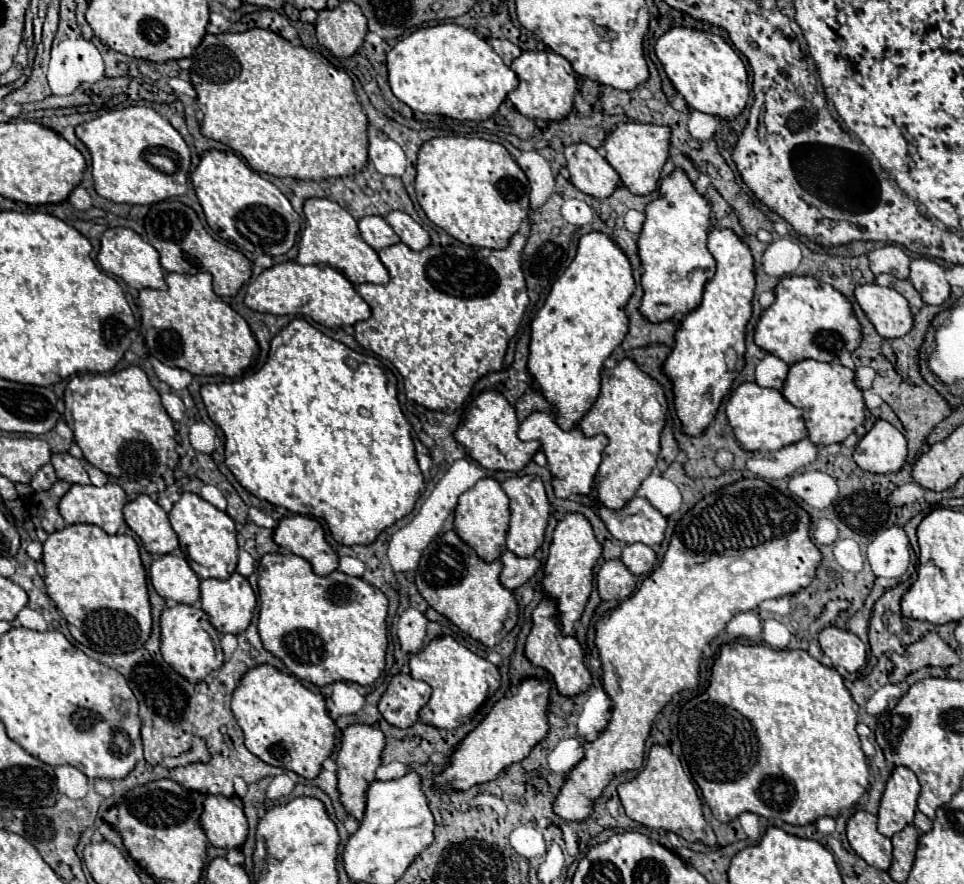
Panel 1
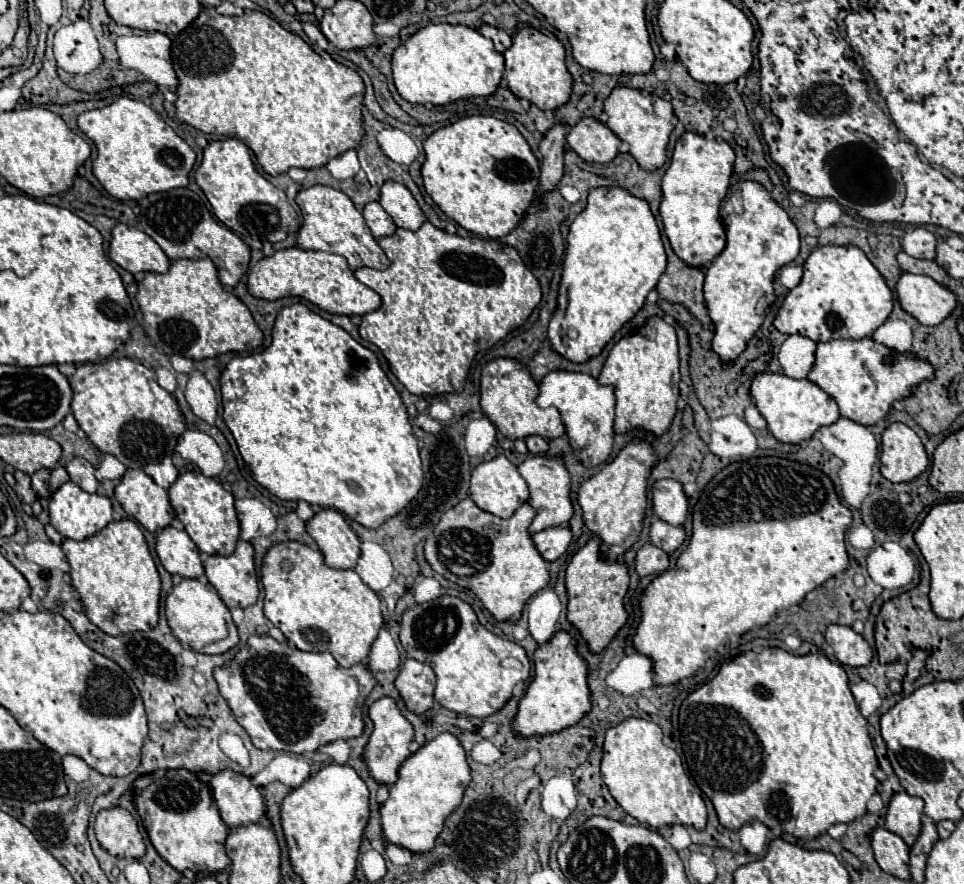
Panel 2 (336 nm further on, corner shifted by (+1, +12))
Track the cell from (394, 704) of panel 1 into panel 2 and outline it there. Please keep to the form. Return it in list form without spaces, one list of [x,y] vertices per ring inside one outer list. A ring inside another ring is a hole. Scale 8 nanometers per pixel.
[[[407,658],[395,680],[395,688],[399,690],[407,710],[421,716],[435,702],[433,700],[435,672],[431,670],[429,664],[423,664],[415,658]]]

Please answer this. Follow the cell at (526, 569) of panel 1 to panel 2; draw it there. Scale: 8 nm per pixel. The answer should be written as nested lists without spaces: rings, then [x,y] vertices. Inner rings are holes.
[[[555,526],[549,530],[537,532],[531,538],[533,538],[533,544],[539,550],[541,558],[547,562],[553,562],[567,550],[567,546],[571,542],[571,530],[569,530],[569,526]]]

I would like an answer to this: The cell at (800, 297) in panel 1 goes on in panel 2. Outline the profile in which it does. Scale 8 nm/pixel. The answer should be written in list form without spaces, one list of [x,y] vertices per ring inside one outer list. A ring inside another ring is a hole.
[[[855,246],[815,248],[803,264],[801,282],[785,296],[773,326],[783,334],[801,334],[813,342],[871,336],[889,316],[893,296],[877,268]]]

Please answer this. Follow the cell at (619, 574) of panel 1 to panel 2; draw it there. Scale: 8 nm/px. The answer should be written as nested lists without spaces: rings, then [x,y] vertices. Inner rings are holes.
[[[645,544],[635,554],[635,572],[645,578],[649,574],[659,574],[669,568],[669,554],[661,548],[655,548],[653,544]]]

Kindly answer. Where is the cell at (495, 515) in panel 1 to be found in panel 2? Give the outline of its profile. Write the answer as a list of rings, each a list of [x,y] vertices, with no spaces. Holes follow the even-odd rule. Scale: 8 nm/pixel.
[[[505,456],[481,462],[471,474],[469,490],[469,498],[481,510],[499,518],[511,518],[513,512],[529,498],[525,480]]]

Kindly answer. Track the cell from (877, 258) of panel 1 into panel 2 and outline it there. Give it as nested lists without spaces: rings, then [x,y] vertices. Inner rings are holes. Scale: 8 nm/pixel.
[[[915,228],[905,234],[905,238],[901,240],[901,248],[913,258],[933,260],[935,258],[935,236],[925,228]]]

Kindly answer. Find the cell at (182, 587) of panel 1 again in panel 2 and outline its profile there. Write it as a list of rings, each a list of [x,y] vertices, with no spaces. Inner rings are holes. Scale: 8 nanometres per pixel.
[[[167,526],[157,536],[155,552],[159,562],[169,574],[177,574],[183,578],[201,578],[203,566],[201,556],[193,540],[187,536],[185,530],[177,530],[175,526]]]

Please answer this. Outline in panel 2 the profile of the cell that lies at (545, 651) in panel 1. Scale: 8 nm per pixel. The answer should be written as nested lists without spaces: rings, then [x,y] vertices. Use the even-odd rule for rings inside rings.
[[[595,536],[589,540],[567,564],[565,588],[567,588],[567,620],[579,630],[581,638],[593,654],[599,654],[613,640],[615,632],[625,624],[627,612],[623,608],[623,596],[629,586],[627,568],[619,562],[605,560],[599,550],[601,540]]]

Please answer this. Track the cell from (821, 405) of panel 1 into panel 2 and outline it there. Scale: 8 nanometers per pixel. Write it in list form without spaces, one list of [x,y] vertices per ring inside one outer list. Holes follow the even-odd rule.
[[[829,340],[819,342],[815,350],[815,364],[807,378],[827,392],[839,406],[839,414],[857,424],[871,426],[885,418],[891,404],[901,396],[909,396],[911,388],[933,376],[931,364],[873,342],[863,340]]]

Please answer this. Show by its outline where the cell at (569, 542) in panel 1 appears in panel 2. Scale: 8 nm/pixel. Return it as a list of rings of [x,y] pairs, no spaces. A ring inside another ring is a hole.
[[[633,440],[617,454],[613,462],[605,464],[605,468],[585,480],[577,492],[577,502],[583,510],[583,524],[603,538],[605,558],[609,560],[617,560],[639,538],[643,512],[647,506],[647,476],[655,462],[657,458],[645,442]]]

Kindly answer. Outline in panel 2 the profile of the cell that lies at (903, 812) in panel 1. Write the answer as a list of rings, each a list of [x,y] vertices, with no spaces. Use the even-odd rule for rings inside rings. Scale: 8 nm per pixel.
[[[901,790],[889,800],[885,828],[899,834],[911,846],[921,830],[921,814],[923,800],[917,796],[909,796],[905,790]]]

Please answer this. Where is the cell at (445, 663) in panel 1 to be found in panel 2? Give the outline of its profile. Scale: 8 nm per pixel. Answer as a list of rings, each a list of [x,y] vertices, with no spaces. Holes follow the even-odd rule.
[[[439,596],[437,600],[409,608],[401,620],[401,646],[405,648],[405,652],[409,656],[413,656],[415,660],[425,662],[433,668],[433,672],[437,676],[435,700],[443,708],[457,712],[457,714],[463,714],[467,718],[487,718],[487,716],[495,714],[511,698],[513,686],[517,682],[523,682],[529,678],[529,660],[527,660],[525,650],[519,644],[505,640],[505,638],[499,638],[499,636],[491,634],[489,630],[485,630],[479,624],[473,608],[455,596]],[[503,658],[519,660],[521,668],[501,668],[499,662]]]

